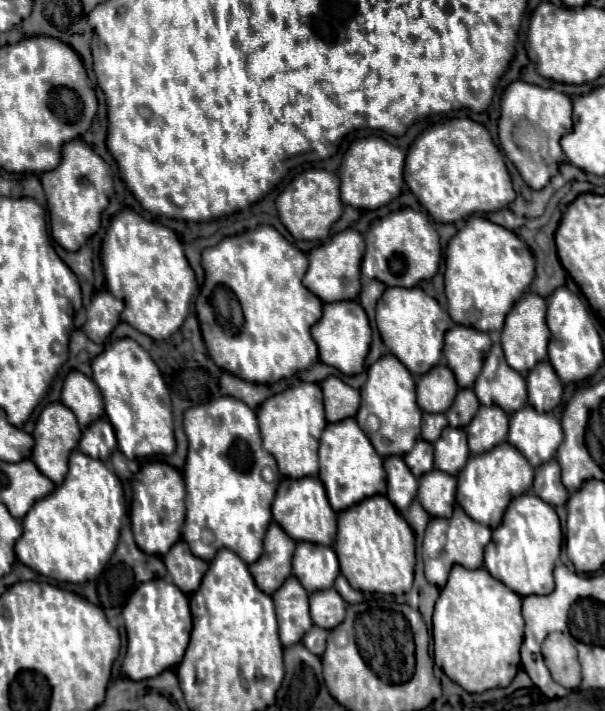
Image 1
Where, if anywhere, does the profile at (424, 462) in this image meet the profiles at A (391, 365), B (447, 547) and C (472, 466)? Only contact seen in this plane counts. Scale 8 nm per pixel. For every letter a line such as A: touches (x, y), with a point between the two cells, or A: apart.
A: touches (412, 447)
B: apart
C: apart

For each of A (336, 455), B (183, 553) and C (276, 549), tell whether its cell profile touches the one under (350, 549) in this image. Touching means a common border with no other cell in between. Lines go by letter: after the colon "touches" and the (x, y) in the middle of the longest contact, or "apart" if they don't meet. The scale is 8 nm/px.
A: touches (361, 500)
B: apart
C: apart

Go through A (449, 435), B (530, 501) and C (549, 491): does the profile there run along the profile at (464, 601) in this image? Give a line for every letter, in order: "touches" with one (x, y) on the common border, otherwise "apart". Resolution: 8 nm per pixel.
A: apart
B: touches (502, 582)
C: apart

